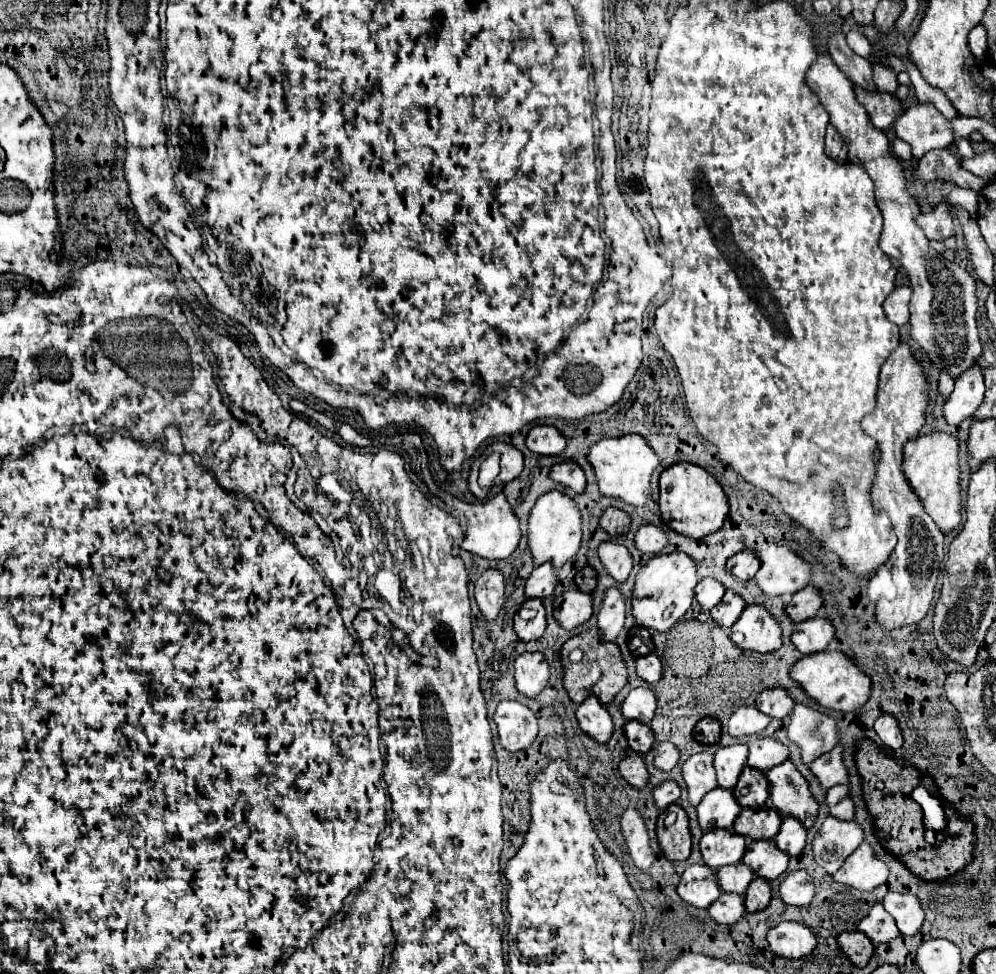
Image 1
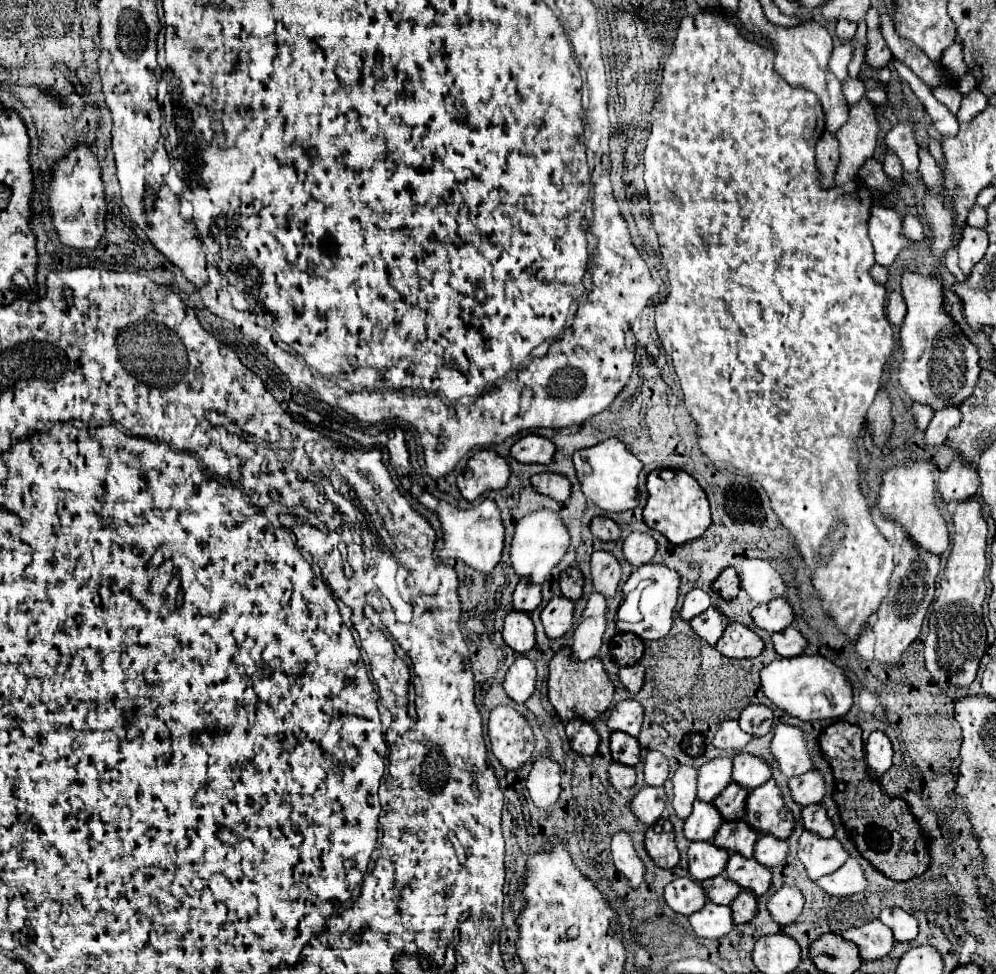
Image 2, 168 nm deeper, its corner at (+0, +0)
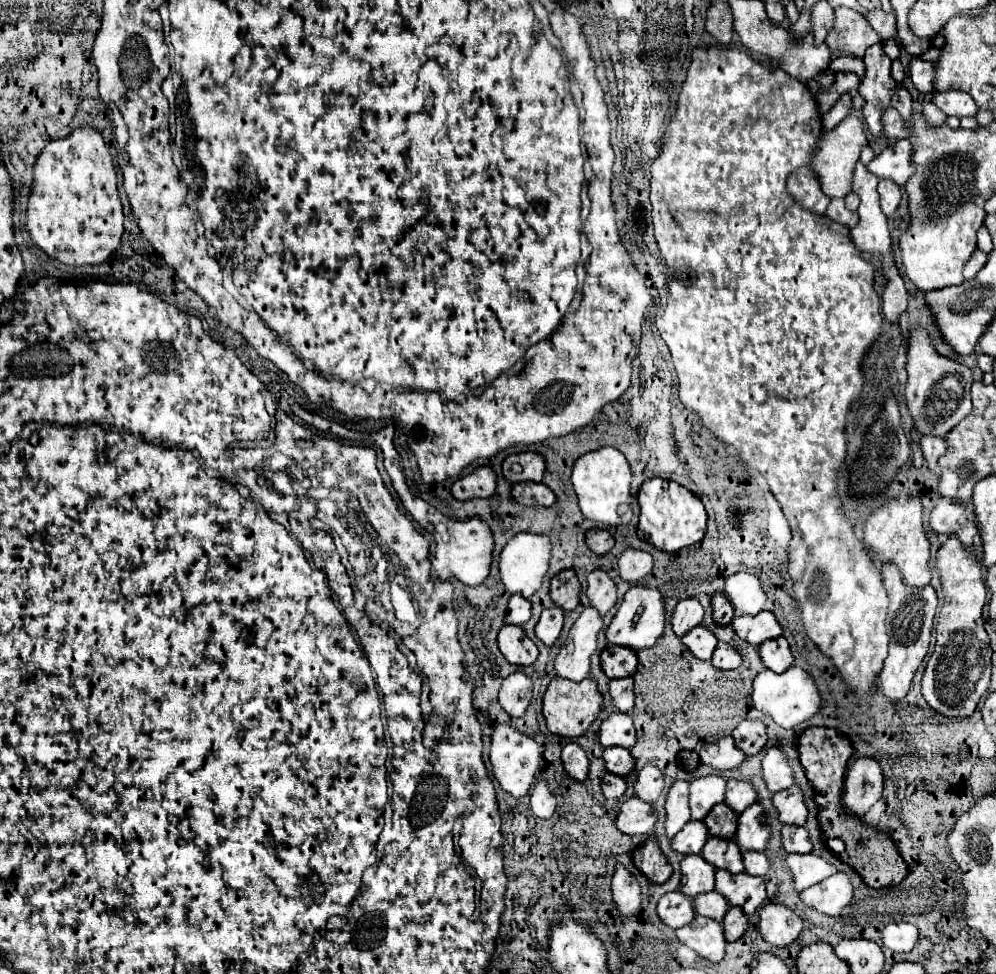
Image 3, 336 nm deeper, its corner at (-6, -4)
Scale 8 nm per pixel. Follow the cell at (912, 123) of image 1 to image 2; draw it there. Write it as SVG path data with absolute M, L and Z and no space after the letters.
M900 121L886 133L886 147L890 147L900 159L904 171L916 171L920 165L918 159L918 141L914 137L916 121Z

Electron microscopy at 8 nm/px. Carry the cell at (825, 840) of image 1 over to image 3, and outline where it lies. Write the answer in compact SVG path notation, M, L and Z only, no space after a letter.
M792 853L786 857L786 865L792 873L792 885L796 891L812 887L812 885L820 883L822 879L836 873L836 867L832 867L828 861L816 857L814 853L806 853L806 855Z

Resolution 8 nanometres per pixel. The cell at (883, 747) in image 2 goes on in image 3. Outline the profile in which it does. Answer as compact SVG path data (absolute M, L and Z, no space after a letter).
M856 759L846 771L842 805L854 817L864 817L868 809L882 797L884 775L882 767L874 759Z

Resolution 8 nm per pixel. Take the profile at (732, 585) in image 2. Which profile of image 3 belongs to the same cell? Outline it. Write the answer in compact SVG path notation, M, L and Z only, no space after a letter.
M716 593L712 597L712 617L714 617L714 623L718 623L718 625L728 625L734 617L730 601L720 593Z

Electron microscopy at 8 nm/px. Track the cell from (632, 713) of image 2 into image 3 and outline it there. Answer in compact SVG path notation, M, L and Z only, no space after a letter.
M628 713L608 715L598 729L598 741L604 749L606 747L632 749L636 743L636 731L634 731L632 717Z

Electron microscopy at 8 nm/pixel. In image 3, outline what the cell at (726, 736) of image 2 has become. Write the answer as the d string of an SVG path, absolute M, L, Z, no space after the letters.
M722 737L714 745L704 747L700 751L700 763L710 765L720 773L736 769L744 759L746 759L744 753L738 751L738 747L734 745L732 737Z

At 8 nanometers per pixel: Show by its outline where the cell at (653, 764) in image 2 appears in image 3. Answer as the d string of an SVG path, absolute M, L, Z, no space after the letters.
M646 765L638 771L636 783L634 783L634 793L638 799L646 803L656 803L662 789L664 789L664 779L654 765Z

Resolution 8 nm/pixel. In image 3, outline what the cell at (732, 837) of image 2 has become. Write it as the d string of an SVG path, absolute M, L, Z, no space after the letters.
M710 837L708 843L704 845L702 857L704 857L708 863L712 863L712 867L716 867L716 869L726 869L726 871L730 871L732 875L744 871L742 853L740 853L740 849L738 849L738 845L736 845L734 841Z

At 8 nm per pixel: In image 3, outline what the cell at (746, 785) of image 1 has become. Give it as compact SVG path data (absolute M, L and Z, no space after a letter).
M720 803L720 805L712 807L712 811L704 817L704 825L708 827L708 833L712 837L732 841L736 835L736 819L738 819L738 815L734 811L730 811L730 807Z

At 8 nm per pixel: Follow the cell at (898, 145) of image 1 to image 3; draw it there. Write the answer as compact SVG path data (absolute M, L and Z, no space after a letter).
M880 181L880 183L878 183L878 193L880 193L882 211L884 211L886 217L890 217L890 215L896 211L900 199L902 199L902 191L900 191L900 187L898 187L896 183Z

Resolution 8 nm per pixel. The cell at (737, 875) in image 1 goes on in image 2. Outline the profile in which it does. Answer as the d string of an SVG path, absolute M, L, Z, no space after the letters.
M724 875L710 877L710 879L702 881L702 887L706 889L708 899L718 905L730 905L740 891L740 887L736 883L730 883L730 879L726 879Z

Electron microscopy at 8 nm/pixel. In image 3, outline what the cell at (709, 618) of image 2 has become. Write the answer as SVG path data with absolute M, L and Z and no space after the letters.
M698 625L698 627L694 627L688 635L682 637L682 643L684 643L684 647L686 647L692 655L696 655L696 659L706 661L706 659L712 657L712 651L716 649L718 639L716 639L706 627Z

